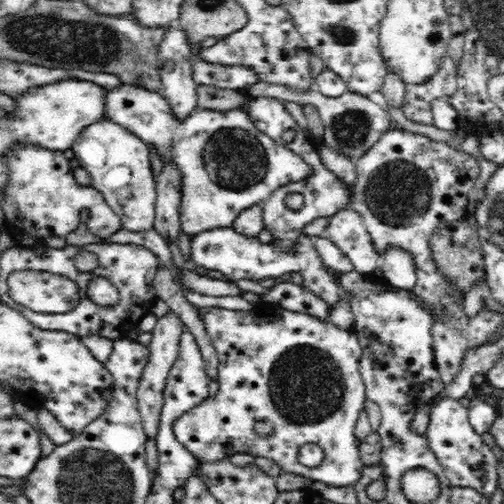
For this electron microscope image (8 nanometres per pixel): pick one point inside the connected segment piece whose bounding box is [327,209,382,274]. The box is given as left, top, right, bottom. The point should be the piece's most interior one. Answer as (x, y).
(347, 230)

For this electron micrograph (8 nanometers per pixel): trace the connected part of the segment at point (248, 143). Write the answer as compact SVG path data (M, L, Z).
M118 83L104 89L104 118L123 126L126 130L153 145L162 160L175 159L183 174L183 202L180 207L182 231L190 237L216 228L232 227L237 214L248 206L259 205L280 187L293 185L306 178L309 166L286 147L278 146L267 134L256 128L246 110L196 109L186 121L176 121L160 91L148 90L141 85Z

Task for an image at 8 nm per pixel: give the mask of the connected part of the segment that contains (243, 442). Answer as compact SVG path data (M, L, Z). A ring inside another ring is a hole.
M266 304L256 307L251 311L213 307L202 315L205 332L219 360L219 389L214 396L174 420L172 430L175 437L192 454L198 454L202 463L216 462L233 454L250 454L269 458L280 470L292 472L292 476L304 477L311 482L318 481L328 486L353 486L365 469L359 459L354 428L367 398L359 363L363 358L363 347L357 334L312 314L292 312ZM258 420L270 422L274 428L270 436L256 434L254 424ZM308 443L320 445L325 452L324 460L315 469L309 469L297 459L301 446Z

